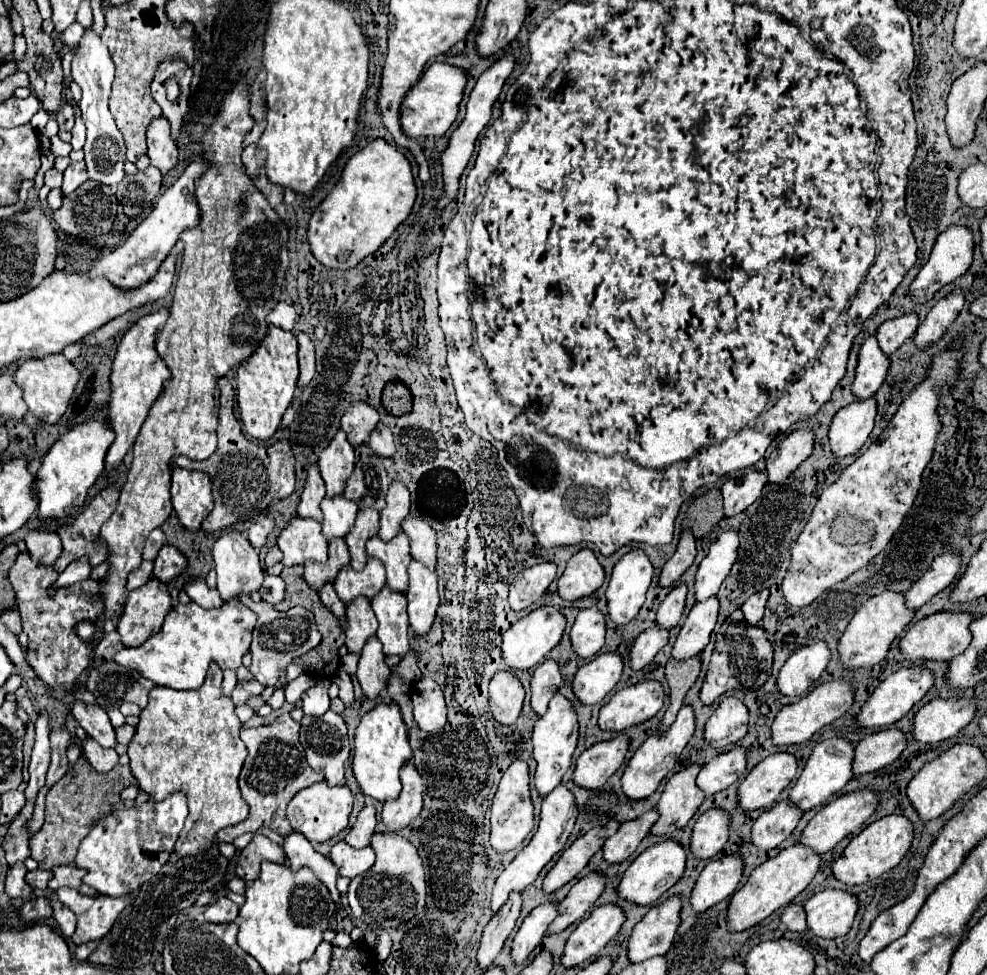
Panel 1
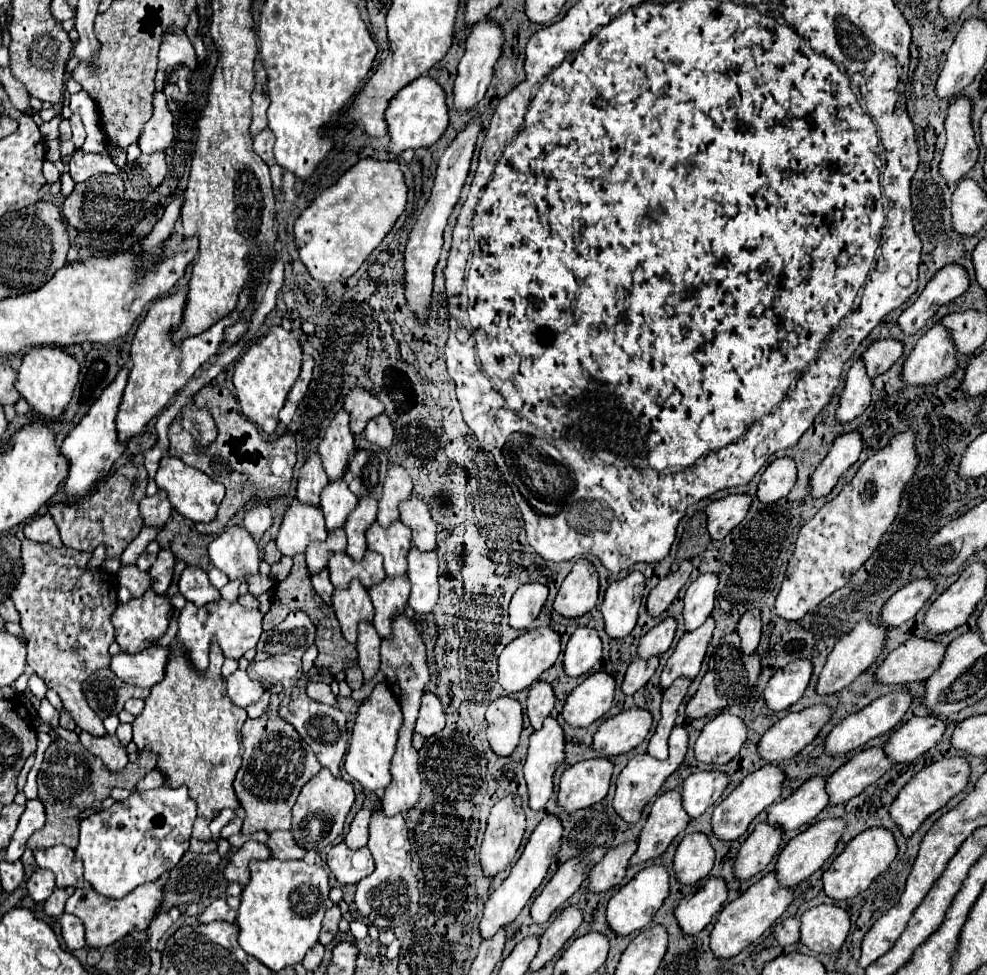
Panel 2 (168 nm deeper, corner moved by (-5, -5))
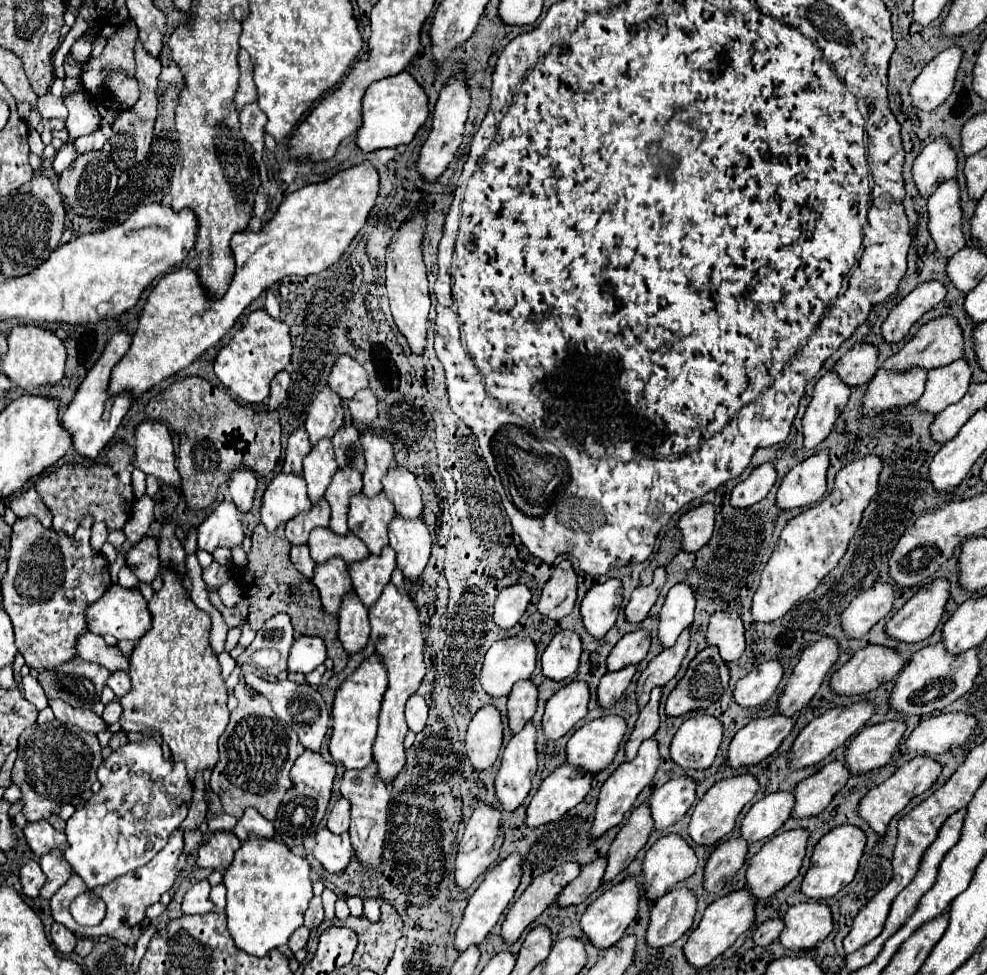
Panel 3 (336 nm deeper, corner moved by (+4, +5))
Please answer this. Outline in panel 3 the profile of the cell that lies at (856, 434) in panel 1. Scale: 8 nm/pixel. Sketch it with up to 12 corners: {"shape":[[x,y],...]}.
{"shape":[[826,451],[792,467],[778,487],[786,511],[820,501]]}

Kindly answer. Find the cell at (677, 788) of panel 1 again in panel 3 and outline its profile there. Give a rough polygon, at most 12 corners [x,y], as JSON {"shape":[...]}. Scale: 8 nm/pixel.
{"shape":[[648,803],[632,811],[608,849],[602,883],[624,871],[652,833]]}

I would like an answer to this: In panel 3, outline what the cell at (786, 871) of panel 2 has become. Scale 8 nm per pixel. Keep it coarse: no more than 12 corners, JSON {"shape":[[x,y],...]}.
{"shape":[[808,831],[772,837],[746,871],[756,899],[798,875]]}

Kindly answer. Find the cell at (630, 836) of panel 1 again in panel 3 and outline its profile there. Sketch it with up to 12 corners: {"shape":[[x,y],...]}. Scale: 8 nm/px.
{"shape":[[606,859],[584,865],[558,895],[560,907],[580,905],[600,887]]}

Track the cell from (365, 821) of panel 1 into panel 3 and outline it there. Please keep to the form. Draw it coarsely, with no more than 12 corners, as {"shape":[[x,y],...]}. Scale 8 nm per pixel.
{"shape":[[338,799],[328,815],[328,829],[336,835],[348,831],[350,805]]}

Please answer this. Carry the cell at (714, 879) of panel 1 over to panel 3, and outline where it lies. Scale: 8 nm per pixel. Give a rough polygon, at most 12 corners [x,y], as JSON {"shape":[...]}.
{"shape":[[672,889],[652,905],[646,945],[672,945],[692,927],[696,897]]}

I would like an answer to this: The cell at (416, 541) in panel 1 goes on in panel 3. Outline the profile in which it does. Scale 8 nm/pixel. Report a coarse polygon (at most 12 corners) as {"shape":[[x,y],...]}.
{"shape":[[388,467],[382,491],[404,517],[422,515],[416,477]]}

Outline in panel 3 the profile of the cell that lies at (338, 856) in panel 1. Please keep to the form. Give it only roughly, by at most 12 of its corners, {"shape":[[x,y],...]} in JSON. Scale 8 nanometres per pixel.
{"shape":[[320,829],[312,853],[330,873],[354,855],[348,833]]}

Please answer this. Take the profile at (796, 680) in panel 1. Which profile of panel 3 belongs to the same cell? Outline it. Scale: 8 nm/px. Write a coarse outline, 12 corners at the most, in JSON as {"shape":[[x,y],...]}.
{"shape":[[768,661],[736,681],[740,707],[766,703],[782,679],[782,665]]}

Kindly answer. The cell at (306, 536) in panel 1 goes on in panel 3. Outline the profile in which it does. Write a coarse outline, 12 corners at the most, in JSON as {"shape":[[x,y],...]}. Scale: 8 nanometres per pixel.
{"shape":[[278,473],[262,495],[272,531],[310,507],[304,477]]}

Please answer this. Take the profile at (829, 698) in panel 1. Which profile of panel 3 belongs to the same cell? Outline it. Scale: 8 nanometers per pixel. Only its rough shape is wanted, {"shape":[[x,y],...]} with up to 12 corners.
{"shape":[[794,719],[750,721],[730,741],[732,769],[764,761],[792,731]]}

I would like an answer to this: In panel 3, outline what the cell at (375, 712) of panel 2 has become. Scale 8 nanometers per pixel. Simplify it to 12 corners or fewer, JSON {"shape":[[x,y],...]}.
{"shape":[[380,655],[336,689],[330,755],[372,763],[388,679]]}

